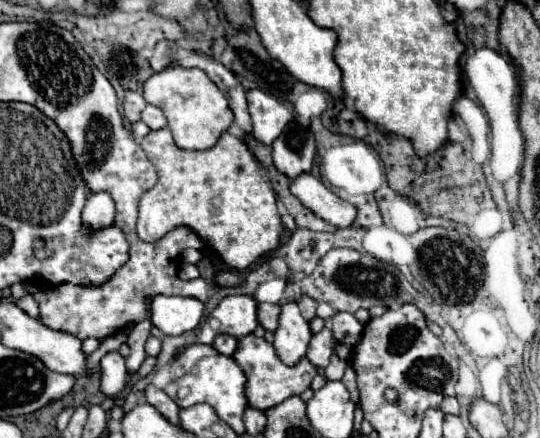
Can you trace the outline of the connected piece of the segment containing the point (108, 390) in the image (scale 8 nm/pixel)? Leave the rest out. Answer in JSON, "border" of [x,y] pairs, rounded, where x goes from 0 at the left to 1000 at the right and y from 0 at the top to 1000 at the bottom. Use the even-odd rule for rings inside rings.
{"border":[[[219,801],[200,806],[185,824],[185,893],[196,906],[219,902],[233,879],[233,861],[237,861],[233,829],[230,829],[230,815]]]}

